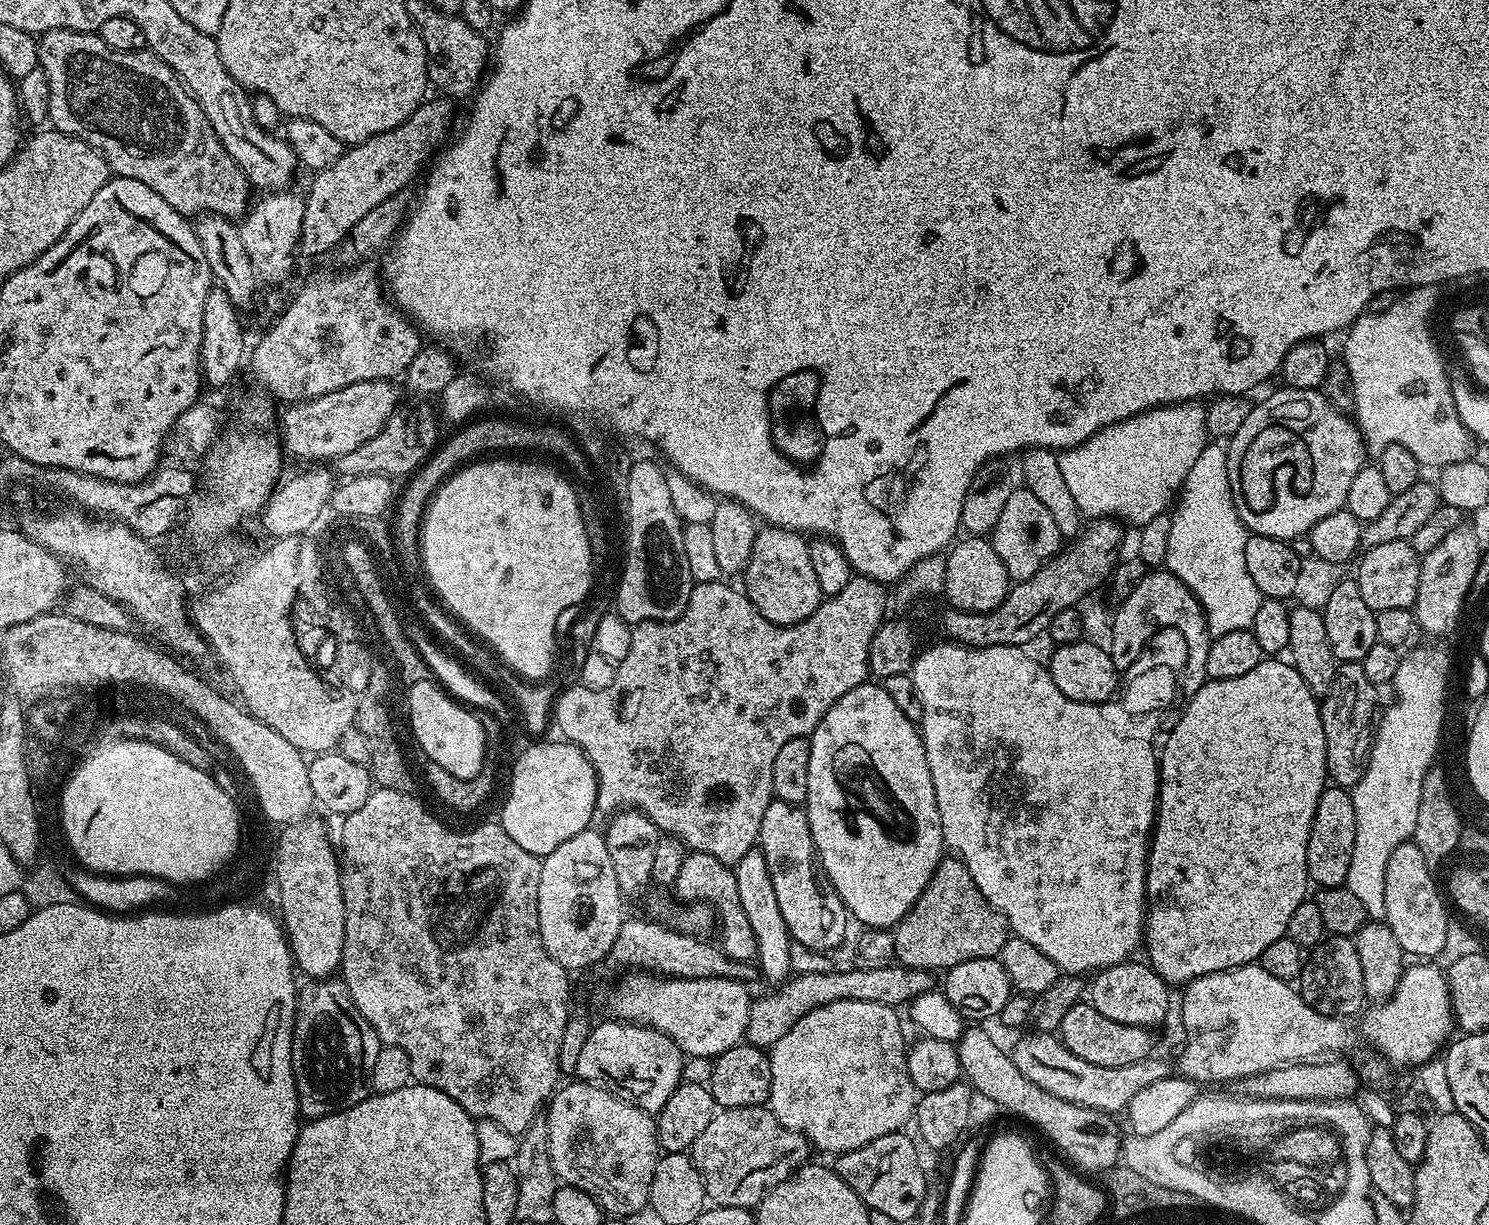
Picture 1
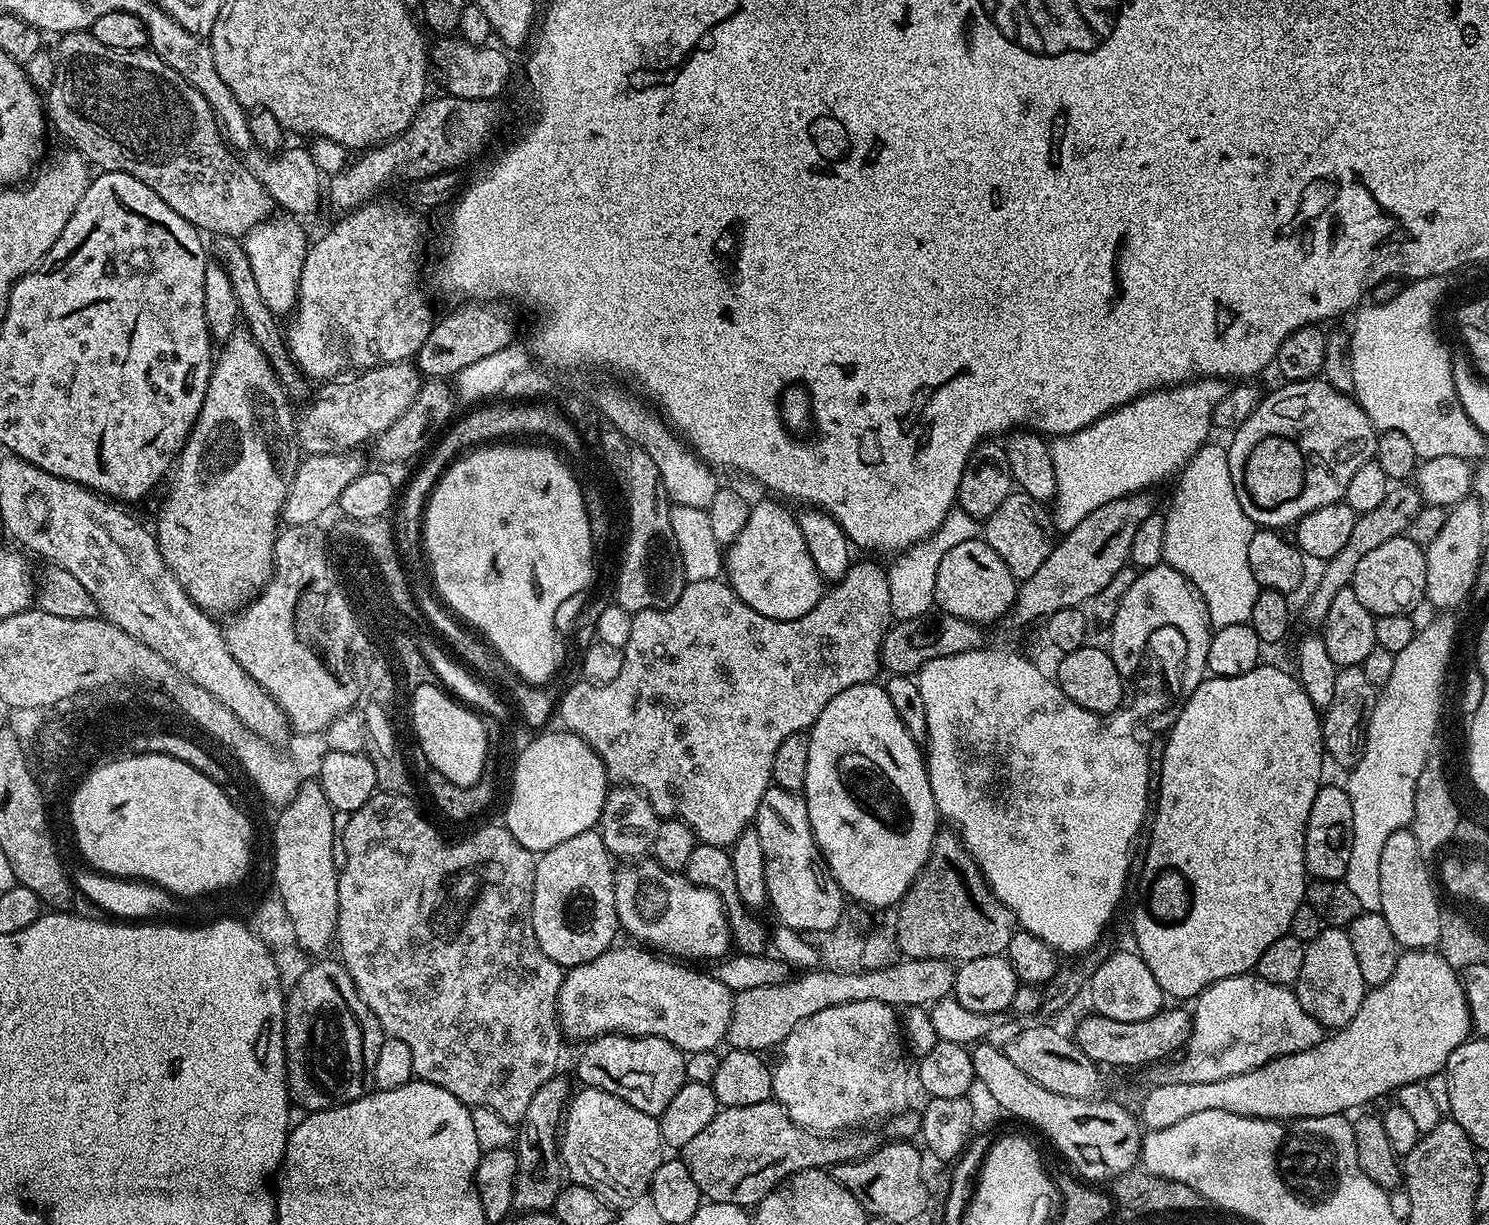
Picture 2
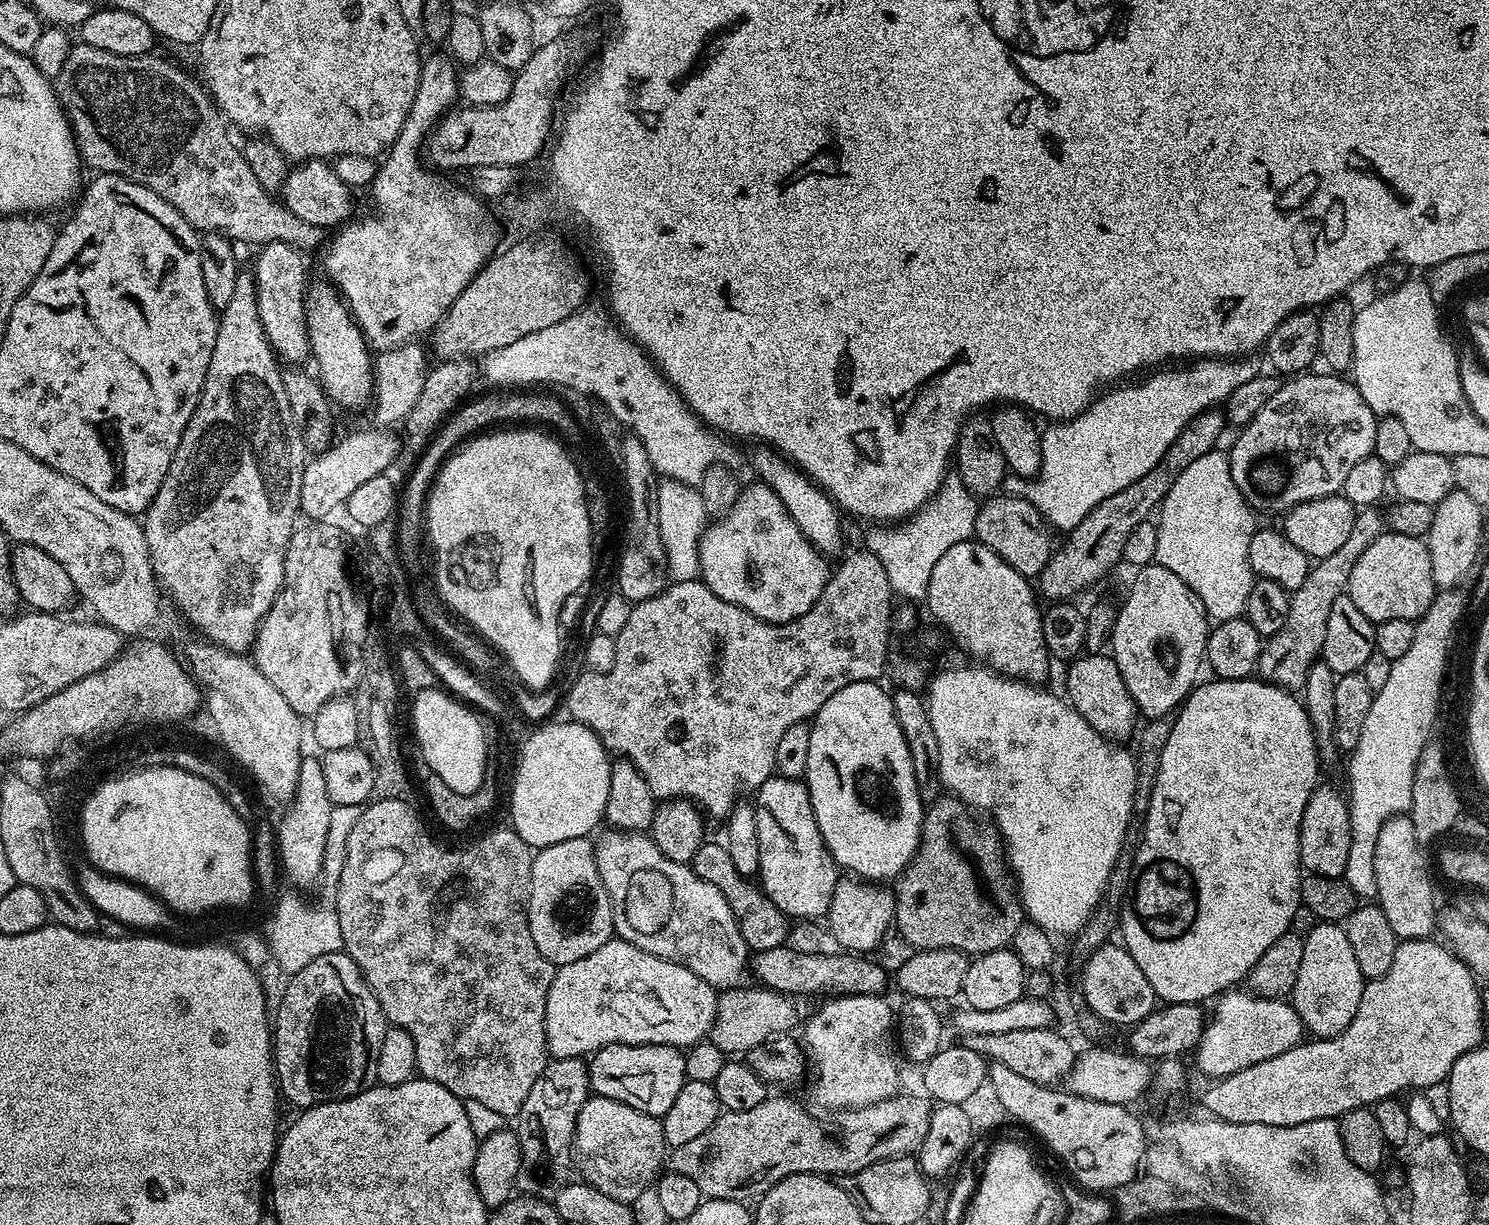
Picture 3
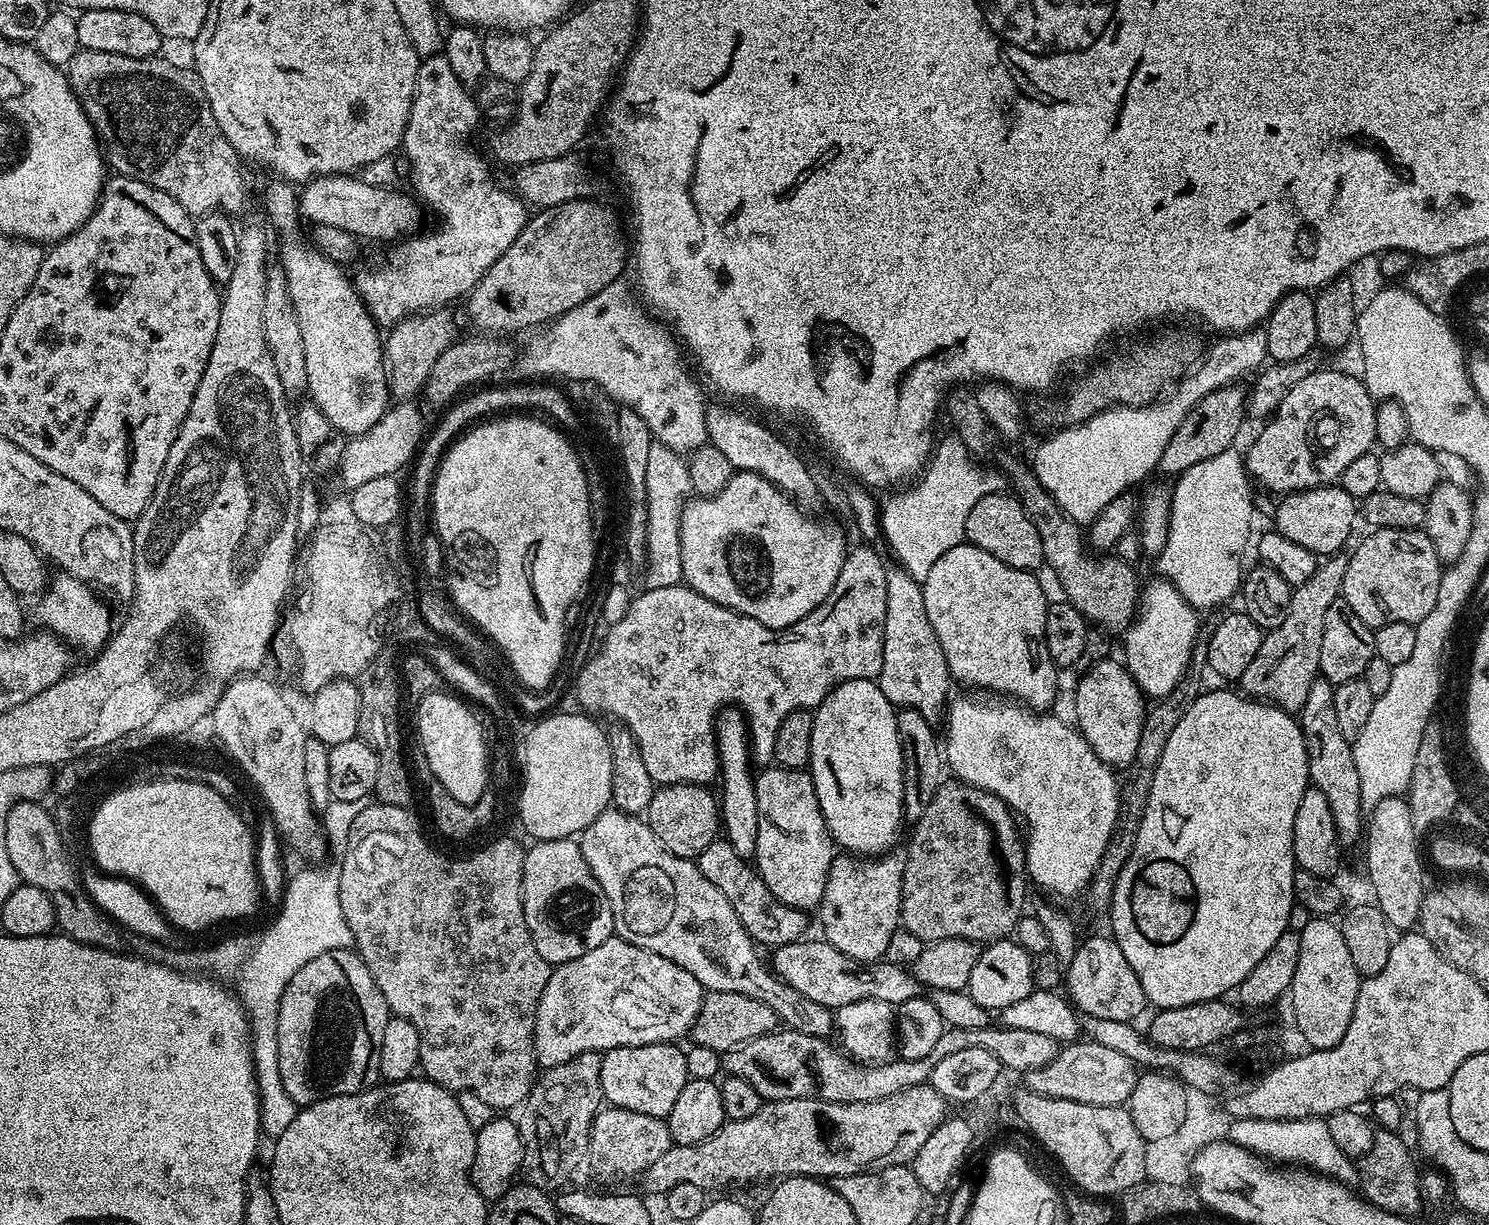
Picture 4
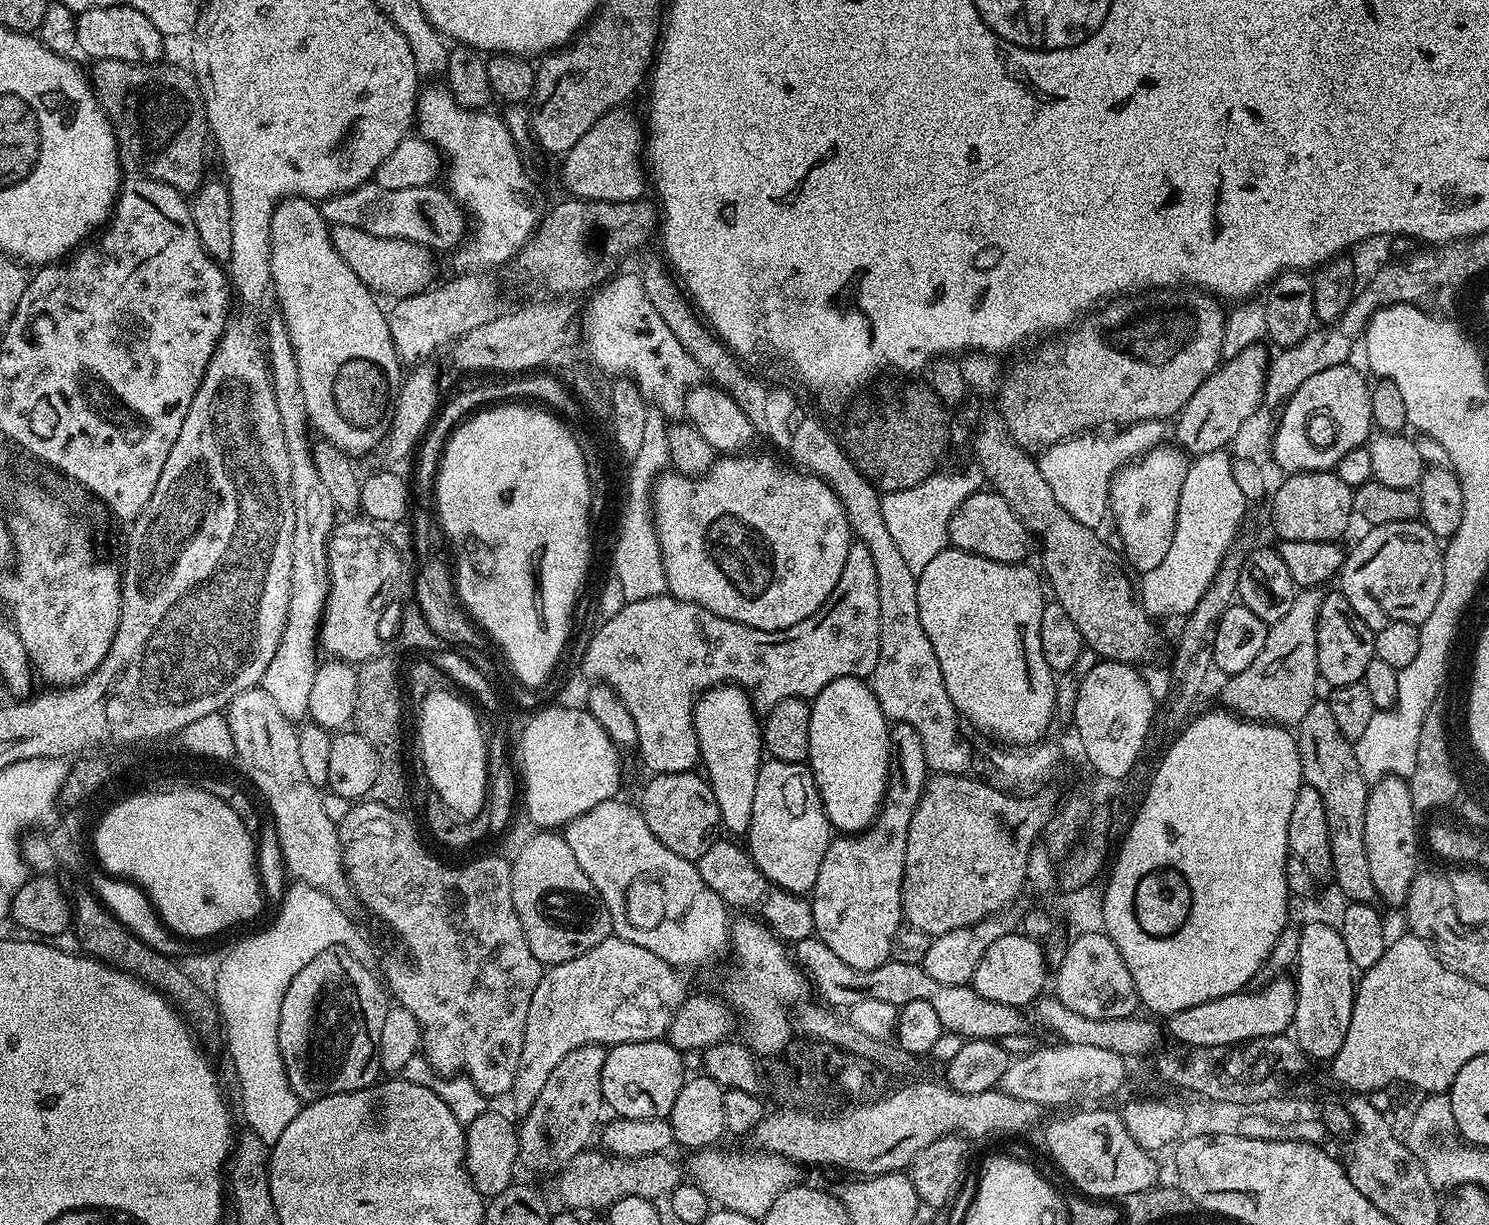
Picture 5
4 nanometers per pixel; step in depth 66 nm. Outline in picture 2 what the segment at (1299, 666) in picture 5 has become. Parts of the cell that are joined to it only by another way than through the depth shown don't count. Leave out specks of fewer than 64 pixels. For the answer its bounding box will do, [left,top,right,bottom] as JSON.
[1304,486,1422,625]

